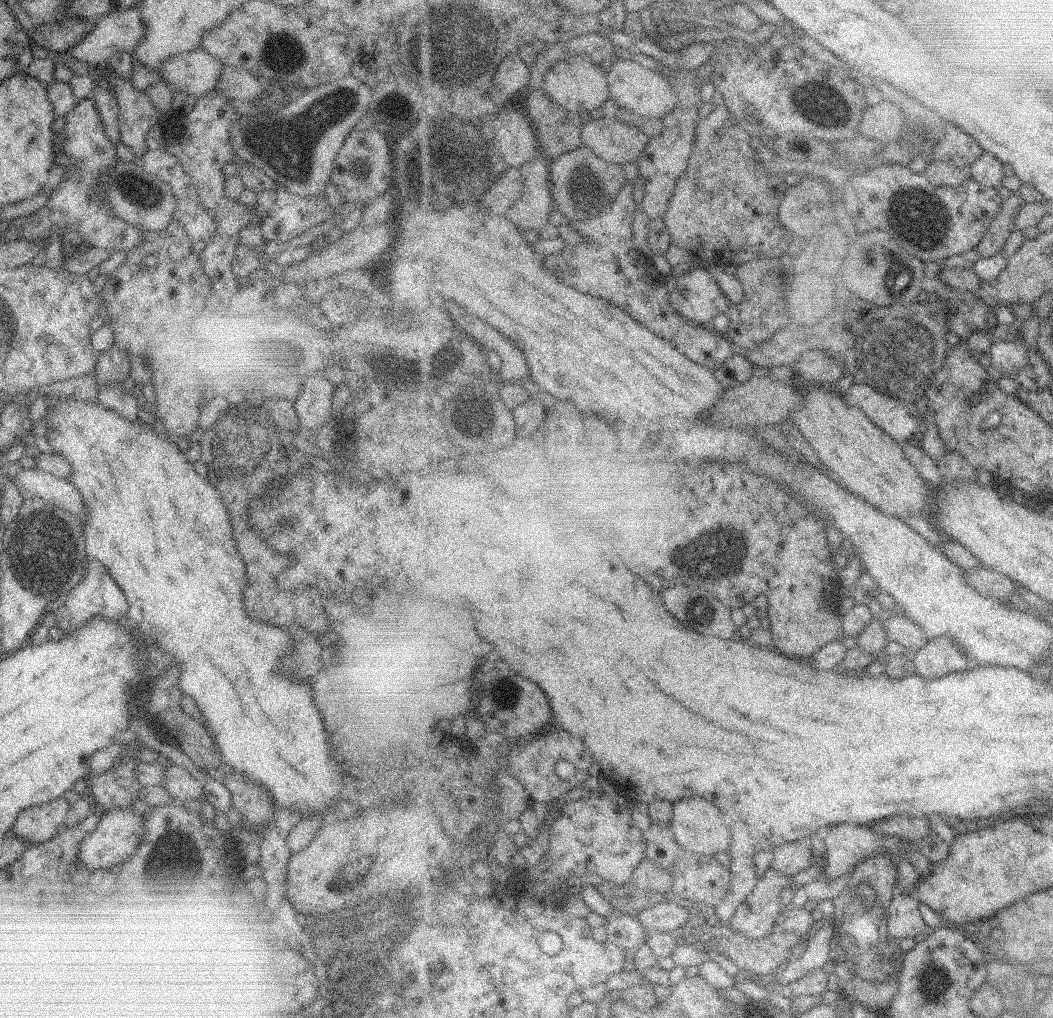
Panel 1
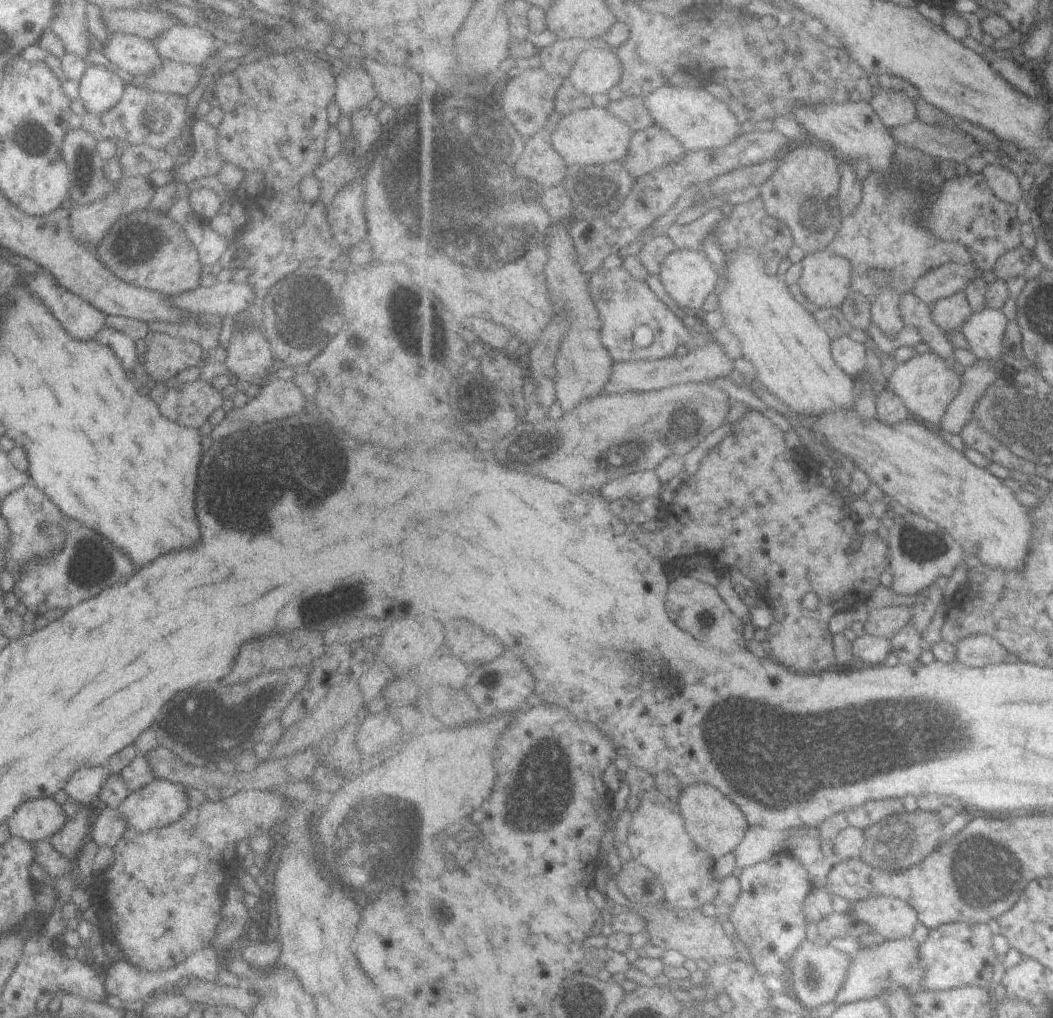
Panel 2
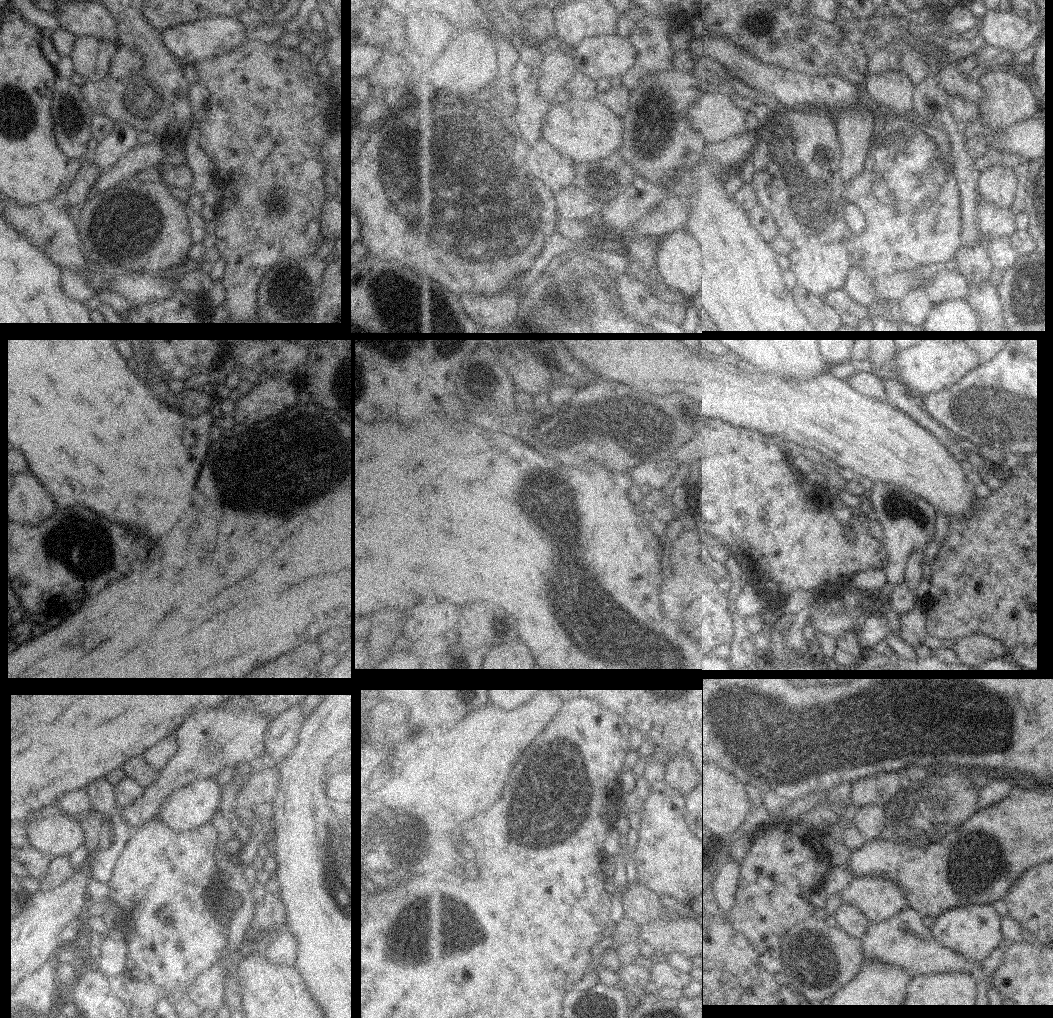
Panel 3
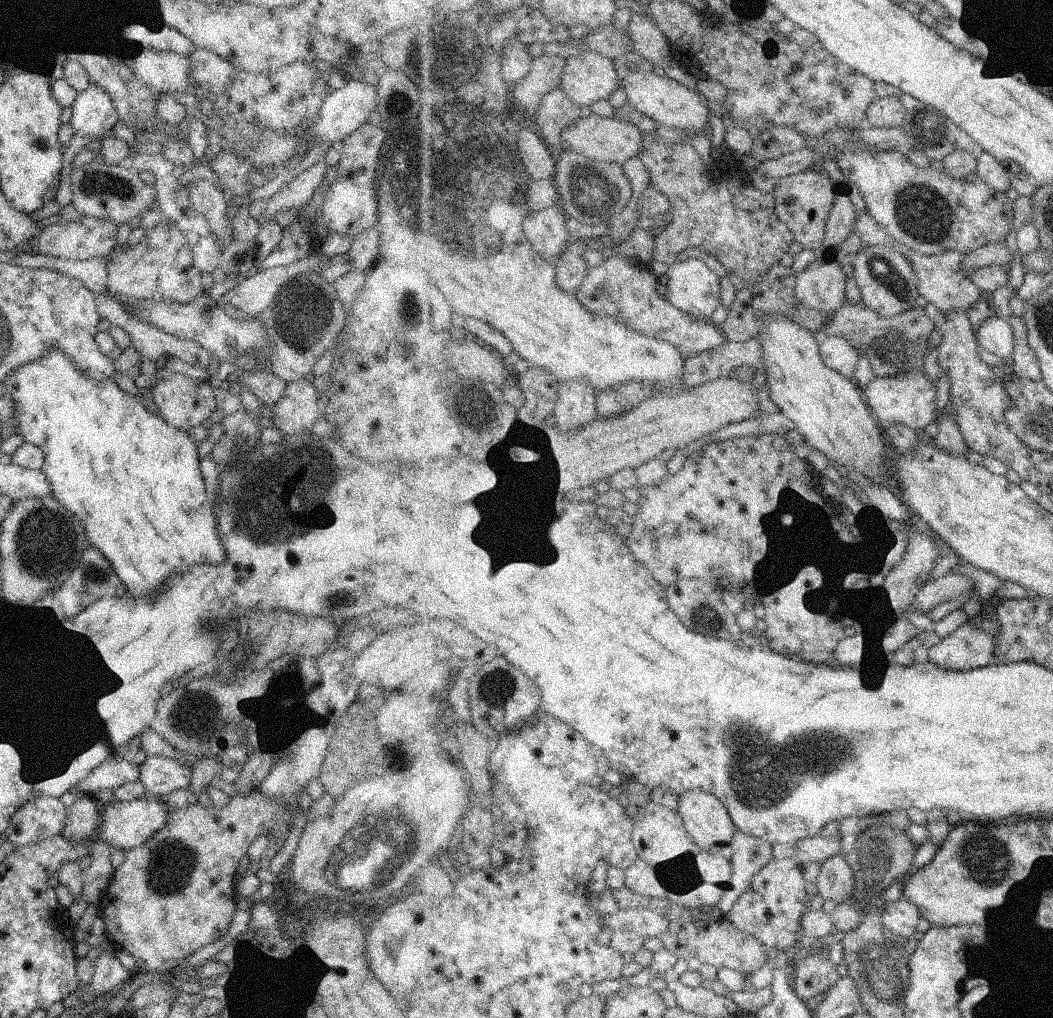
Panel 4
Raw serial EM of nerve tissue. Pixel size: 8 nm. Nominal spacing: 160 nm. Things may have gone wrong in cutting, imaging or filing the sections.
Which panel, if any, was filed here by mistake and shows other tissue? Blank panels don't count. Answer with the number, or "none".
none

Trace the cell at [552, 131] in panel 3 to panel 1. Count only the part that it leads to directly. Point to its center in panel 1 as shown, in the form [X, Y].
[614, 141]

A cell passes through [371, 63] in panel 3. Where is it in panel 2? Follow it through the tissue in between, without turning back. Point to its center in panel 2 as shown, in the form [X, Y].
[355, 88]

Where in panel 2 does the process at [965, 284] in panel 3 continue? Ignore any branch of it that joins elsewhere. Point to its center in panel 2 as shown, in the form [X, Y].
[952, 314]

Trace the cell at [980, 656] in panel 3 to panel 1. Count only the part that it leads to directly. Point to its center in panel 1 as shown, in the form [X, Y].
[941, 657]

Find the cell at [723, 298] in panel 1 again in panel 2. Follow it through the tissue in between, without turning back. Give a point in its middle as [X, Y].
[688, 275]

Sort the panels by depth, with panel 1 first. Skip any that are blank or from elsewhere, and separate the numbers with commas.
1, 4, 2, 3

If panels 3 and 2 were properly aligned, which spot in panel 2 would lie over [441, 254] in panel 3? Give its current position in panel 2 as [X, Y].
[441, 261]

